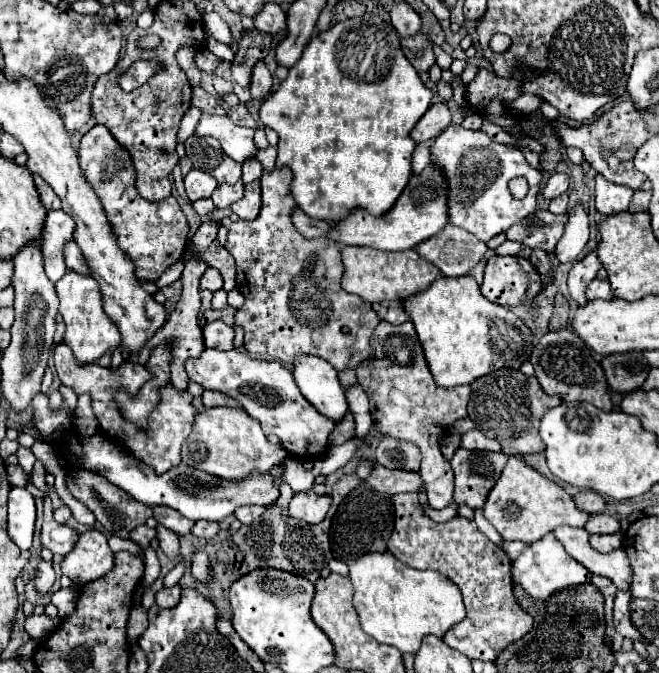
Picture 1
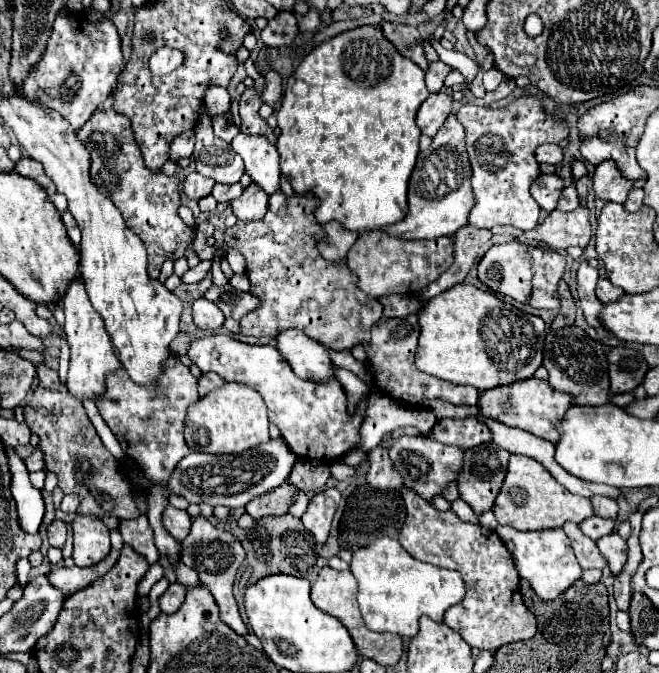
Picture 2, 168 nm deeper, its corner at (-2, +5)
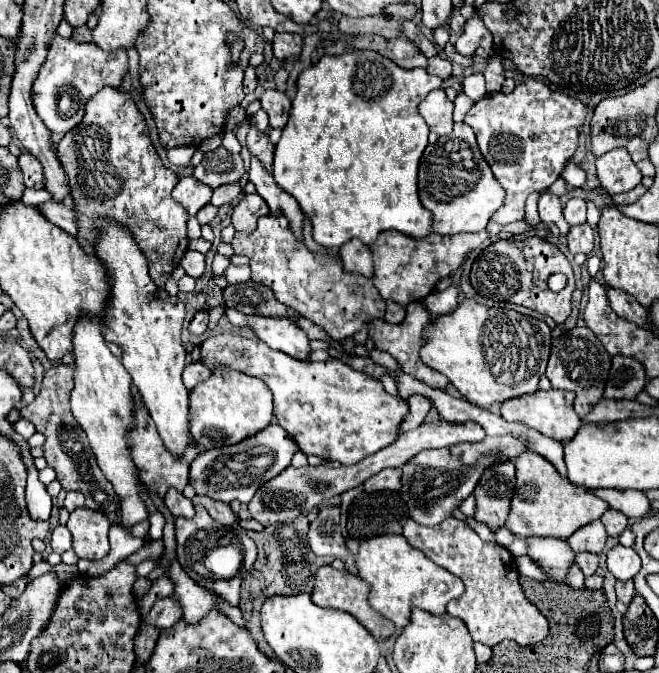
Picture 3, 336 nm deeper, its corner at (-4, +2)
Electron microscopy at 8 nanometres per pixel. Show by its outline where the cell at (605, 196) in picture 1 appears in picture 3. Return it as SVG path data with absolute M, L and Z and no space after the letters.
M613 149L597 159L599 183L611 193L625 193L641 183L641 171L635 167L627 149Z

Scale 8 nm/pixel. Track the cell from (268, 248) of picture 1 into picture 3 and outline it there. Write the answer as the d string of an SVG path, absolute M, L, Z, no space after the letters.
M281 213L263 215L253 233L235 233L231 245L237 255L249 257L253 281L269 285L281 303L325 329L335 341L355 335L365 321L381 319L385 313L385 301L371 279L345 273L341 259L317 255L295 241Z

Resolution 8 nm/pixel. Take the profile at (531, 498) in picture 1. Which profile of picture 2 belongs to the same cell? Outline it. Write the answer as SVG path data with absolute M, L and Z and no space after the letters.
M511 456L507 476L503 486L495 498L493 514L501 526L511 526L515 530L545 530L545 528L561 528L563 522L571 520L575 524L593 516L591 502L583 496L575 496L565 490L539 462L527 456Z

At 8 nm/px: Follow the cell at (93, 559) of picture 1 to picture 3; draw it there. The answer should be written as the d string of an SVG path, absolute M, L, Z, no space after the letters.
M81 507L71 511L67 521L73 533L73 549L79 559L103 559L109 553L109 527L111 521L105 513Z

